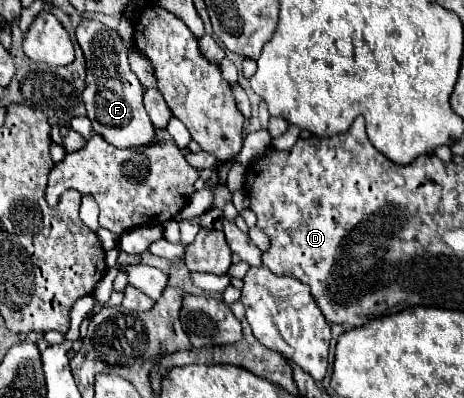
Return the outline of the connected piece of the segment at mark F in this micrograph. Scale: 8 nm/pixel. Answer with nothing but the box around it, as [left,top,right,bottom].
[76,18,154,148]

